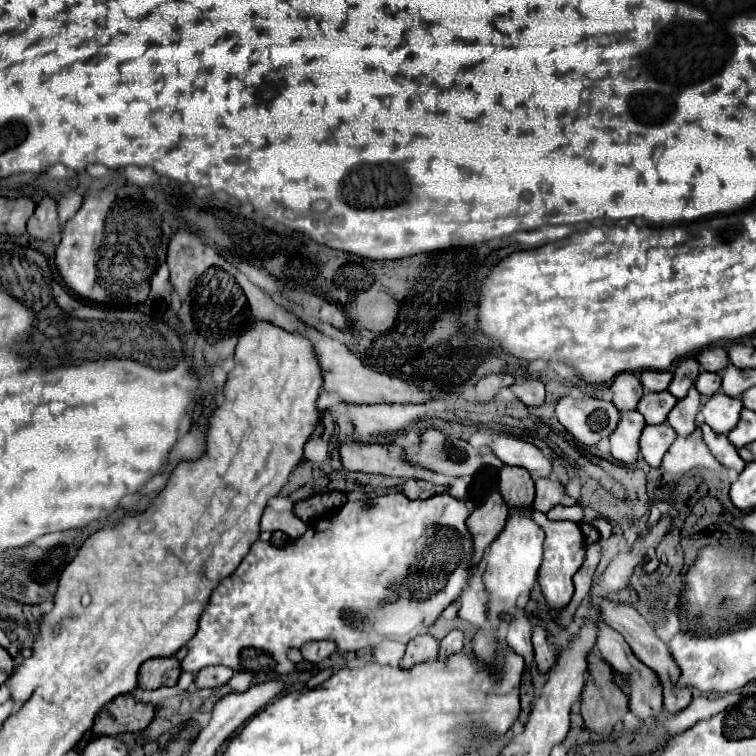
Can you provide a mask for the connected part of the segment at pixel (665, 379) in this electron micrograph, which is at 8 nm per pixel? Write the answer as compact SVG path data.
M645 370L641 374L641 382L643 382L647 392L663 392L663 390L667 390L671 380L673 380L671 372L651 372L651 370Z

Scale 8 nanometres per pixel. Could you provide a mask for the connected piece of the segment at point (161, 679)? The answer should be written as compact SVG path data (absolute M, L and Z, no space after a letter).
M173 656L147 660L139 672L139 688L155 690L165 684L175 686L179 680L179 674L181 674L181 664Z

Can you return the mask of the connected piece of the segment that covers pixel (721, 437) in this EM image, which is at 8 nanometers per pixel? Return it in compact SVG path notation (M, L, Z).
M701 424L701 430L703 430L703 440L705 444L709 446L711 454L727 468L733 468L737 472L741 472L745 468L745 462L741 460L739 452L735 450L735 446L727 440L725 434L717 434L713 432L707 424Z

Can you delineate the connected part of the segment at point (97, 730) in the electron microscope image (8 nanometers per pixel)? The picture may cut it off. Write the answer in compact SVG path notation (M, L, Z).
M133 694L117 696L103 712L97 716L97 726L93 726L93 734L101 736L117 736L123 732L141 732L155 718L155 706L149 702L137 702Z

